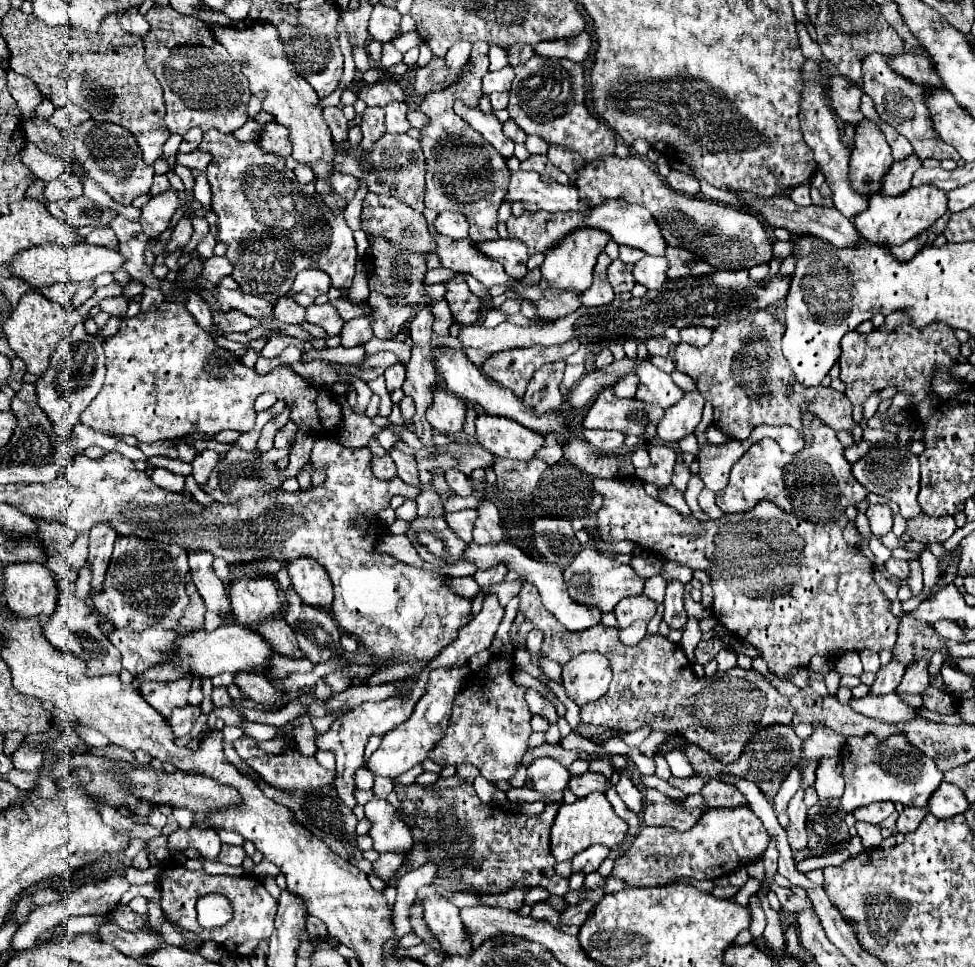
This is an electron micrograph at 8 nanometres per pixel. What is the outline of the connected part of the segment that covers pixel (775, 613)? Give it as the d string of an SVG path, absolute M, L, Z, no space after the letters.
M635 475L593 479L593 489L603 495L603 505L597 511L597 537L607 543L633 541L663 559L677 561L691 569L703 569L711 577L715 593L715 619L727 627L727 631L757 647L769 669L781 679L785 679L791 669L805 667L813 655L835 657L839 651L871 649L879 653L893 649L899 619L889 611L891 601L885 599L883 591L873 581L873 565L859 547L845 543L845 515L835 523L813 525L781 511L773 501L761 501L747 513L727 513L717 521L697 521L649 497L643 489L643 481Z

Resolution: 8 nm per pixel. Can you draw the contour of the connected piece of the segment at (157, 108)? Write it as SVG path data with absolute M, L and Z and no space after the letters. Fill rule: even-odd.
M9 9L3 17L1 35L11 53L11 69L29 77L55 107L75 103L87 109L95 121L109 121L125 127L135 135L147 165L153 165L163 155L163 145L169 139L163 93L159 81L145 67L141 37L125 33L123 41L117 13L109 13L99 31L87 33L73 25L49 27L35 15Z

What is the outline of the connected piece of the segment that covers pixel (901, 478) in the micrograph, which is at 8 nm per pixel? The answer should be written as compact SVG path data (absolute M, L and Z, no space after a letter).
M899 441L873 443L869 453L851 465L851 471L853 471L855 479L859 483L863 483L863 487L869 493L877 493L877 495L883 495L883 497L895 501L901 509L903 519L911 519L911 517L921 513L921 507L917 505L919 457L913 455L911 451L907 451L907 449L909 449L909 443L899 443Z

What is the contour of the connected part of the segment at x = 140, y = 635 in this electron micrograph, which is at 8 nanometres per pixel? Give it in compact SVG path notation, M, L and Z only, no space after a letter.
M153 625L145 631L115 629L109 635L109 641L119 649L123 669L127 669L131 675L139 675L171 655L173 641L177 637L179 635L173 629Z

